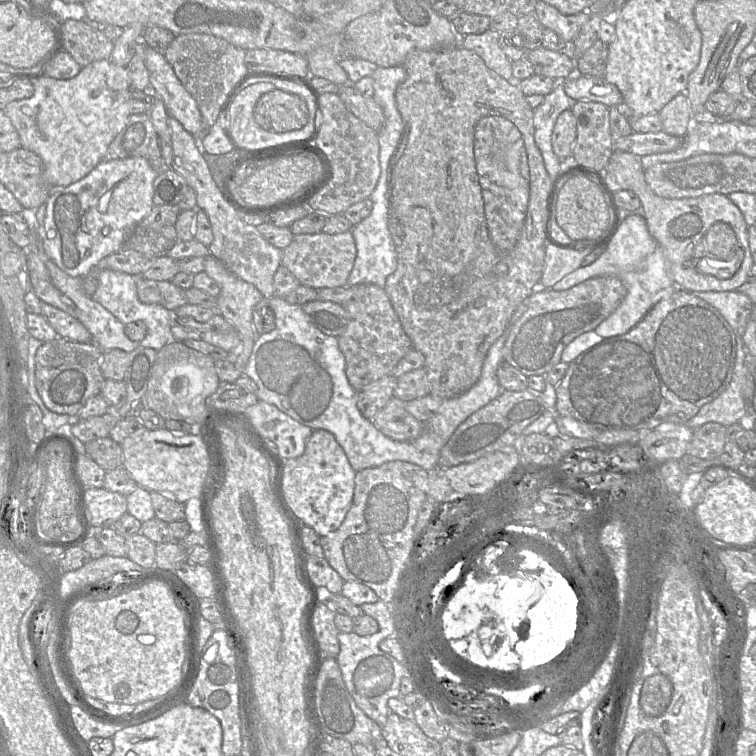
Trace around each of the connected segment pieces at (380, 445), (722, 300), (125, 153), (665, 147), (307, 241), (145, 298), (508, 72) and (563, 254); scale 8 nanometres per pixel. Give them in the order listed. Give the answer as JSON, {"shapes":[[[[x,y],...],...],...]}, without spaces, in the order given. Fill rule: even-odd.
{"shapes":[[[[277,296],[268,301],[275,315],[275,329],[257,336],[242,375],[257,384],[259,400],[276,406],[313,430],[323,429],[332,433],[355,472],[396,460],[416,464],[426,471],[437,467],[440,451],[457,427],[505,391],[498,381],[497,369],[504,361],[503,347],[510,331],[527,307],[527,302],[520,304],[503,334],[489,348],[477,383],[464,394],[443,400],[438,412],[422,422],[423,431],[417,439],[400,442],[385,436],[360,413],[357,407],[358,392],[347,379],[345,357],[339,348],[338,337],[322,333],[301,305],[289,304]]],[[[707,291],[707,292],[699,292],[697,296],[716,308],[720,314],[725,318],[725,320],[730,324],[733,330],[736,333],[741,333],[743,339],[743,331],[748,324],[749,320],[753,316],[754,305],[752,304],[750,298],[737,291],[724,291],[724,292],[716,292],[716,291]]],[[[147,114],[130,115],[125,127],[109,145],[103,160],[143,157],[162,174],[169,168],[162,157],[158,134]]],[[[664,131],[659,132],[632,132],[630,135],[617,139],[614,149],[632,153],[638,157],[664,152],[673,152],[679,149],[684,138],[670,135]]],[[[352,231],[340,234],[326,234],[324,232],[320,232],[317,234],[294,235],[291,243],[282,250],[281,265],[288,269],[301,285],[314,289],[333,288],[347,285],[355,258],[356,245]]],[[[137,276],[137,296],[145,304],[158,304],[170,311],[187,304],[186,290],[171,281],[157,281]]],[[[488,29],[482,34],[460,37],[460,45],[480,56],[486,66],[499,76],[513,81],[513,62],[500,47],[499,35],[499,32]]],[[[546,243],[545,266],[540,284],[545,288],[553,287],[566,275],[581,267],[583,259],[591,250],[561,249]]]]}

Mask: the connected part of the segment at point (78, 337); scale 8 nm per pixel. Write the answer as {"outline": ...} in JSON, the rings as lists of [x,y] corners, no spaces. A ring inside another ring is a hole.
{"outline":[[[41,301],[41,313],[59,337],[80,343],[92,342],[92,335],[75,317]]]}

